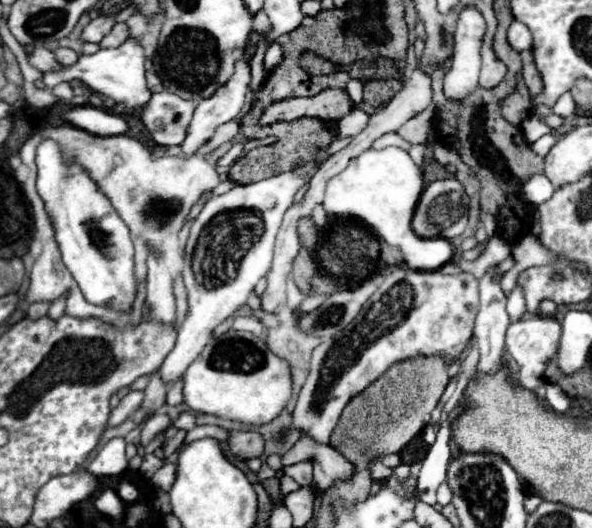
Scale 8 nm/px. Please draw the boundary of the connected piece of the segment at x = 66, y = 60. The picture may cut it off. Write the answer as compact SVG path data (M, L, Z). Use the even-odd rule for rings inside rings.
M57 48L57 50L53 50L53 54L55 54L55 60L57 60L61 66L69 66L69 64L75 62L75 58L77 58L77 54L75 54L71 48Z

